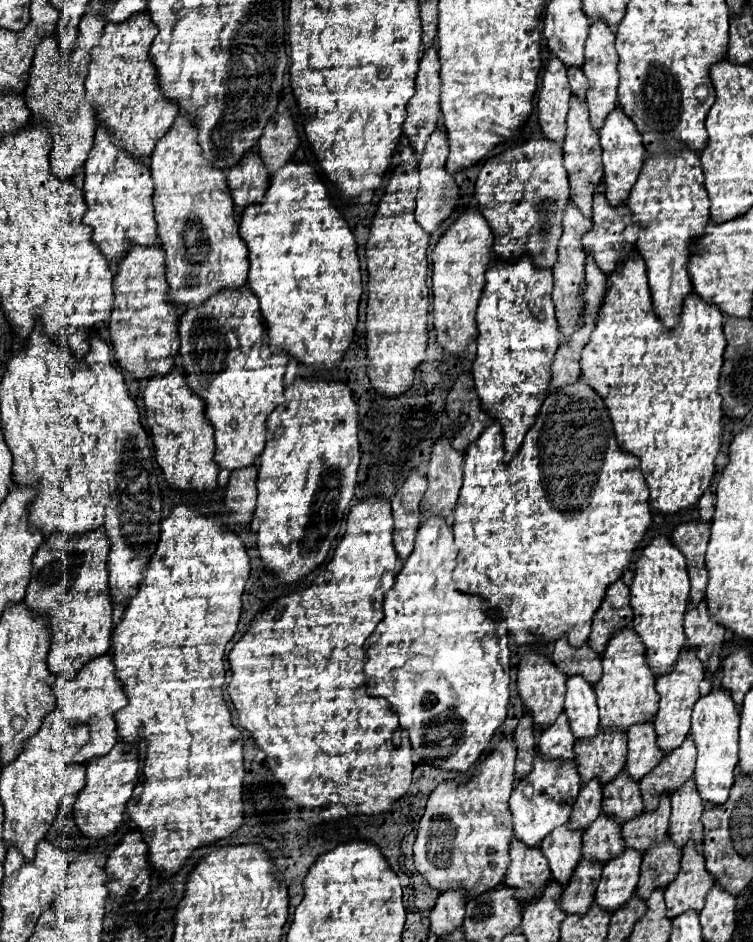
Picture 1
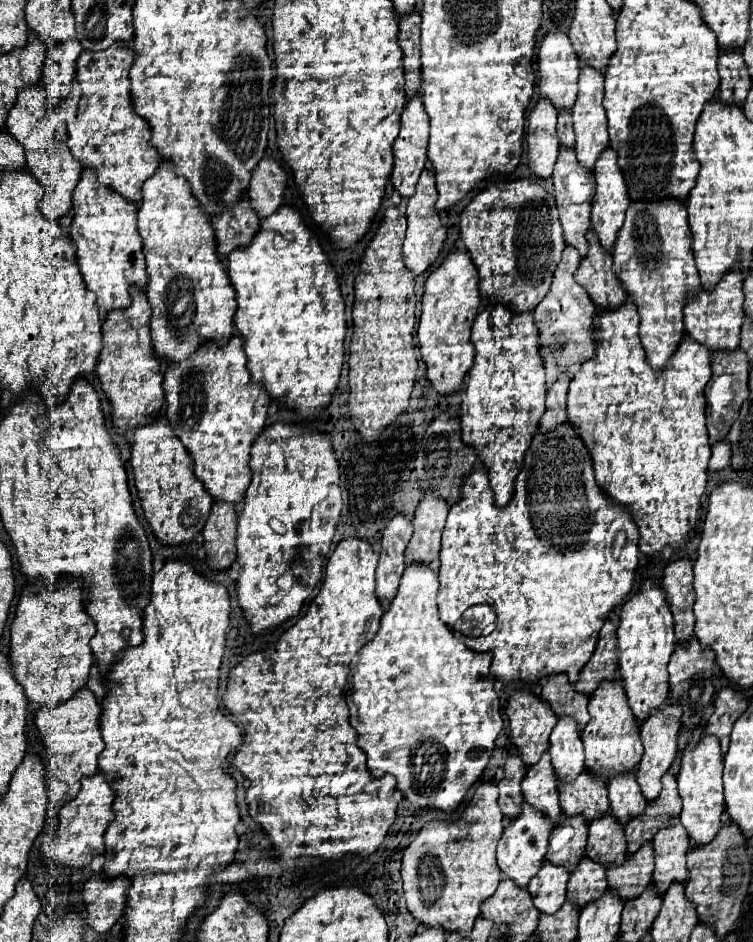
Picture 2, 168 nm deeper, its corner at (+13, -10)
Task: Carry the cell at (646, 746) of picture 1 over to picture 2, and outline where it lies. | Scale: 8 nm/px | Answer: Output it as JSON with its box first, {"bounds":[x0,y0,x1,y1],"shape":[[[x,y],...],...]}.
{"bounds":[609,770,647,824],"shape":[[[635,770],[615,774],[609,780],[609,802],[611,802],[611,814],[621,822],[627,824],[633,816],[641,814],[647,800],[643,798],[639,790],[639,782],[635,776]]]}

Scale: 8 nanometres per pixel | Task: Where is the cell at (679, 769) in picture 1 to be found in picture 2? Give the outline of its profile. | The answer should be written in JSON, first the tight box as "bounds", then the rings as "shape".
{"bounds":[625,772,681,854],"shape":[[[673,772],[663,774],[663,790],[661,794],[647,802],[645,812],[631,818],[625,824],[625,836],[627,836],[627,852],[633,854],[639,850],[641,844],[653,840],[659,828],[669,824],[671,816],[679,816],[681,812],[681,798],[677,792],[677,778]]]}

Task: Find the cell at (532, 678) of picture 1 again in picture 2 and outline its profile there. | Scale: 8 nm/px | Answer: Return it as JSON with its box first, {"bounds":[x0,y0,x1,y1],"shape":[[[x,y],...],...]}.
{"bounds":[507,690,557,766],"shape":[[[517,690],[507,704],[511,740],[519,748],[527,766],[535,764],[549,748],[549,736],[557,722],[555,712],[547,702],[529,690]]]}

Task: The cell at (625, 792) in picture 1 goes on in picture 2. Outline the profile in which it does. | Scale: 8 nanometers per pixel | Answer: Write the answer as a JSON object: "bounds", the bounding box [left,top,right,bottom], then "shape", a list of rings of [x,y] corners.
{"bounds":[585,814,625,864],"shape":[[[603,814],[603,818],[595,818],[595,822],[589,824],[589,840],[585,854],[601,864],[621,864],[625,860],[625,832],[615,816]]]}

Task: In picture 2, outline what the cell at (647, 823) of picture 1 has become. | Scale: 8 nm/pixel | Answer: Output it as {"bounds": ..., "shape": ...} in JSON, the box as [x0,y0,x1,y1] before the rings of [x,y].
{"bounds":[607,842,653,900],"shape":[[[647,842],[635,854],[627,856],[623,864],[611,864],[607,868],[609,888],[617,890],[621,900],[635,898],[651,884],[653,866],[653,844]]]}

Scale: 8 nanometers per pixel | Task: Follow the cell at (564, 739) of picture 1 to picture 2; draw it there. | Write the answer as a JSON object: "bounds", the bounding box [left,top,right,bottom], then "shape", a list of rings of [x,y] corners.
{"bounds":[521,750,561,824],"shape":[[[549,750],[541,754],[541,760],[535,766],[527,768],[527,774],[521,782],[525,802],[543,810],[553,824],[559,822],[561,806],[559,806],[559,792],[557,792],[557,774],[551,766]]]}

